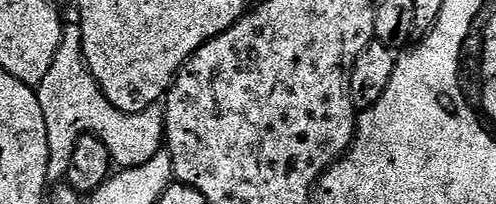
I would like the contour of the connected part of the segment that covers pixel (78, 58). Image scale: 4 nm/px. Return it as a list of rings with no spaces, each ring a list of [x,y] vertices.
[[[73,24],[73,26],[66,25],[64,27],[59,52],[55,54],[55,60],[51,64],[51,72],[47,72],[47,76],[43,76],[41,85],[36,87],[36,91],[39,104],[43,108],[43,116],[47,120],[50,183],[66,181],[73,155],[73,146],[86,132],[95,132],[97,137],[103,140],[103,144],[107,144],[114,163],[123,170],[139,164],[147,164],[147,160],[151,160],[151,156],[155,156],[166,145],[165,112],[160,105],[152,106],[151,109],[138,114],[122,114],[105,99],[105,93],[99,88],[99,84],[94,80],[92,72],[85,64],[80,25]]]

